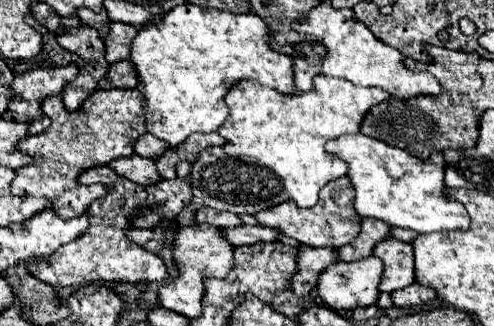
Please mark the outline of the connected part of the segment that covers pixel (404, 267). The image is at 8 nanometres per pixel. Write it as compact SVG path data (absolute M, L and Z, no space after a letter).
M390 237L392 241L380 241L376 245L376 257L384 261L384 279L380 283L380 291L394 293L398 289L404 289L416 281L414 275L414 249L410 243L398 241Z

